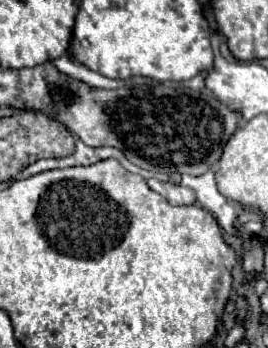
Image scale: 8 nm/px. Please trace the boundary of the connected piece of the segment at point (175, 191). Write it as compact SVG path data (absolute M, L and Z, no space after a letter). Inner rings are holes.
M149 179L149 187L157 193L161 193L171 205L193 205L195 203L195 193L189 187L175 185L175 183L163 183L159 179Z

